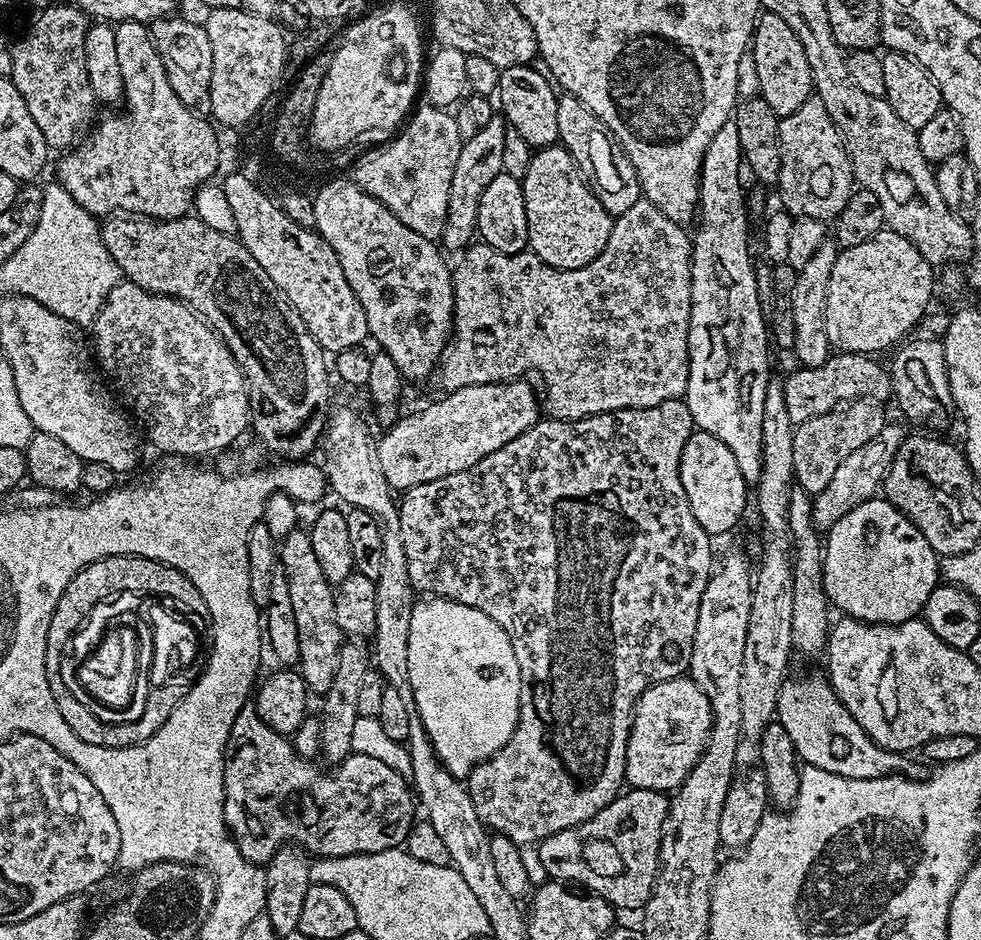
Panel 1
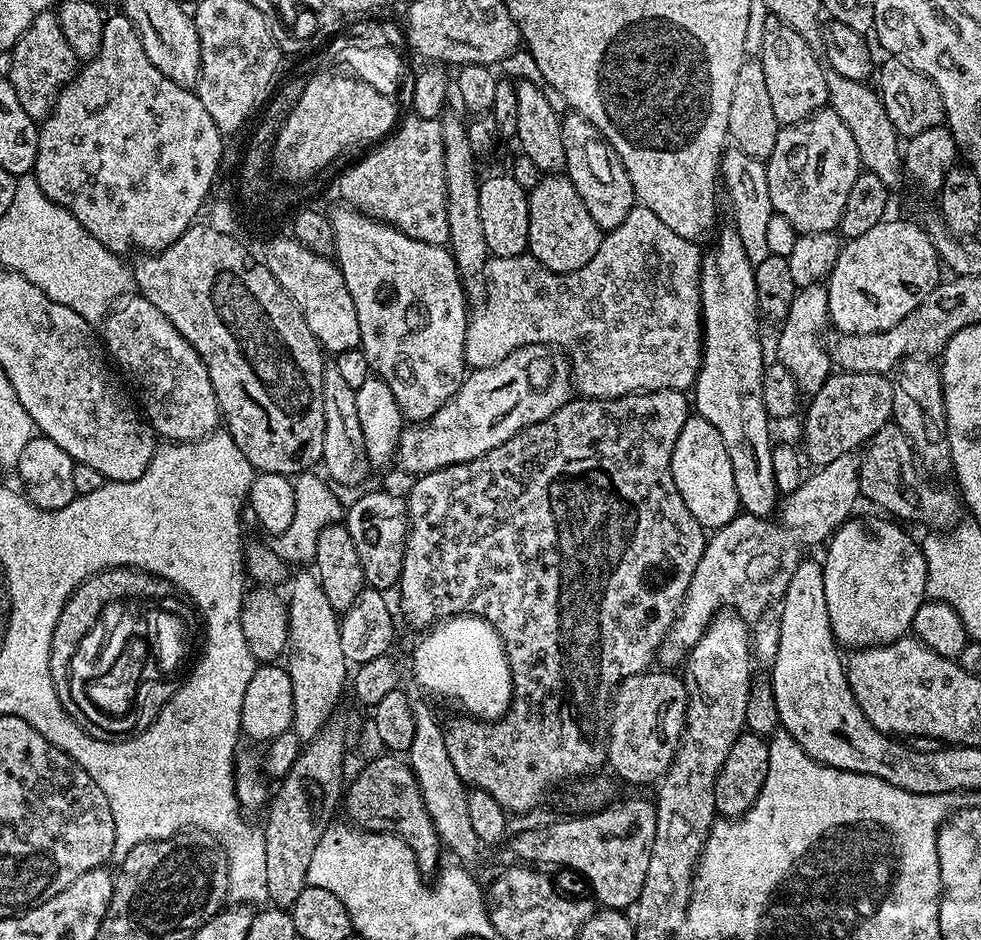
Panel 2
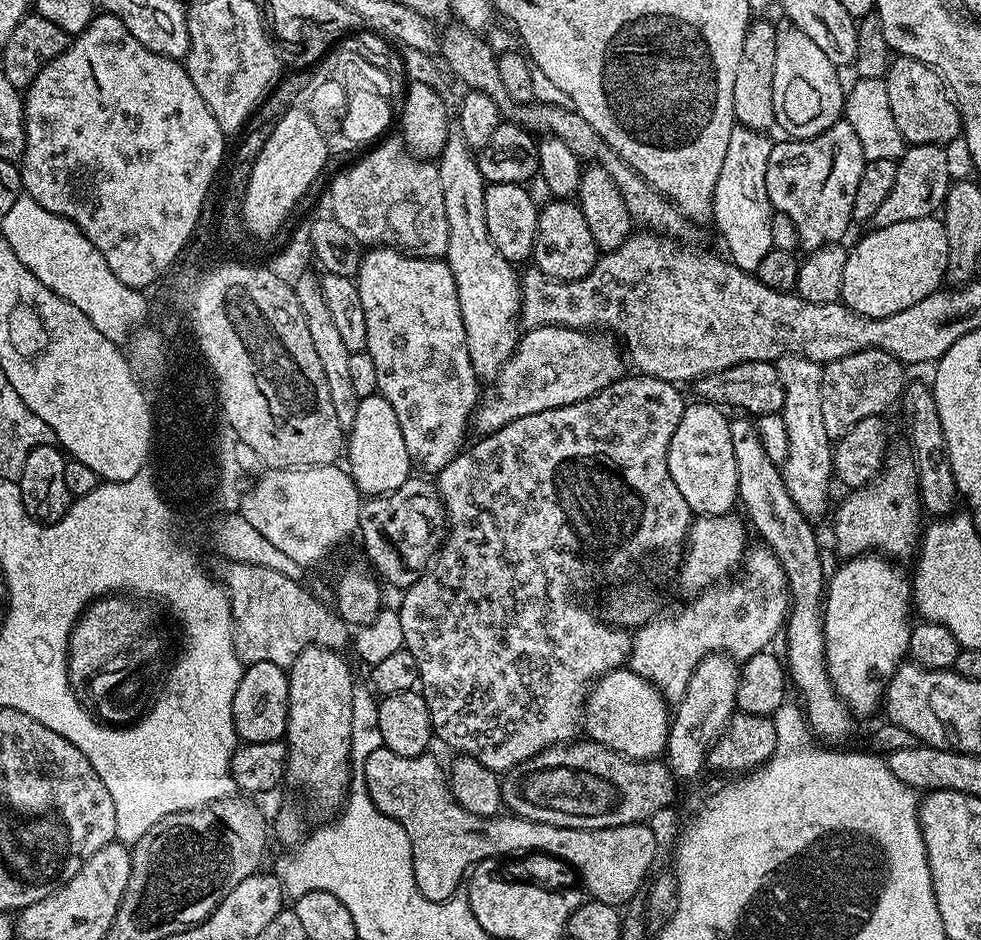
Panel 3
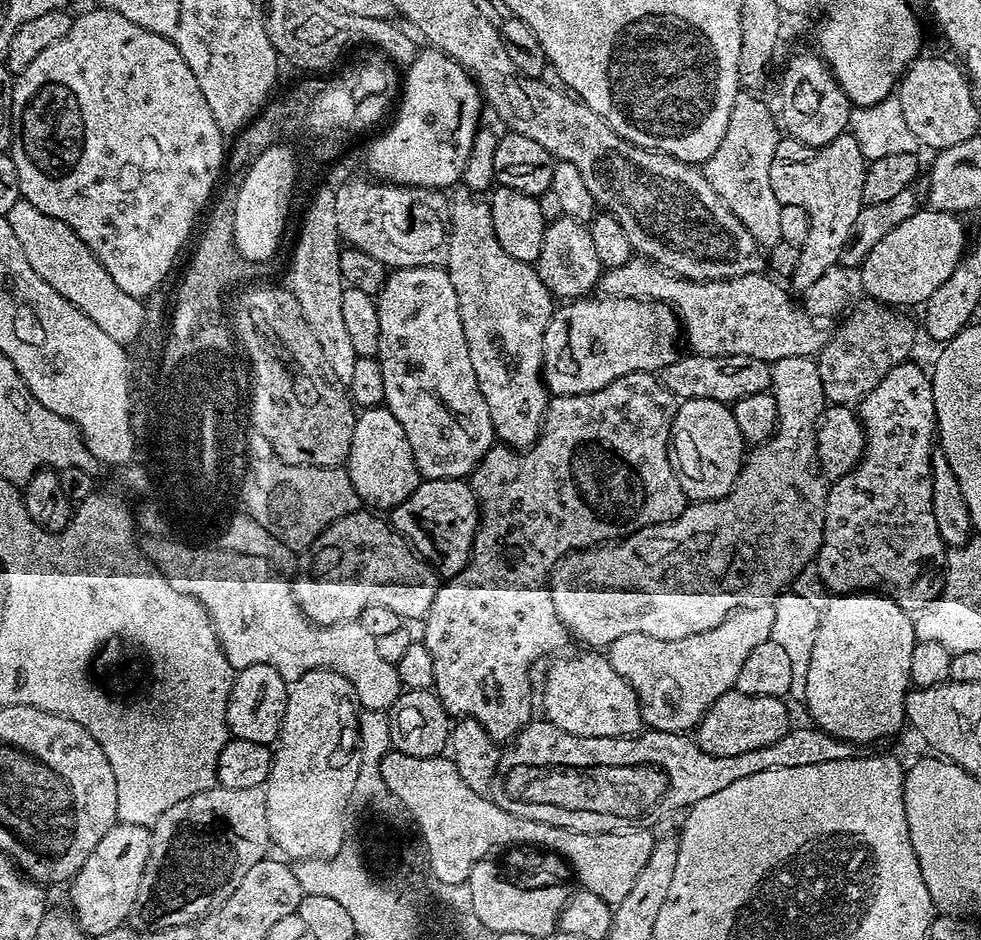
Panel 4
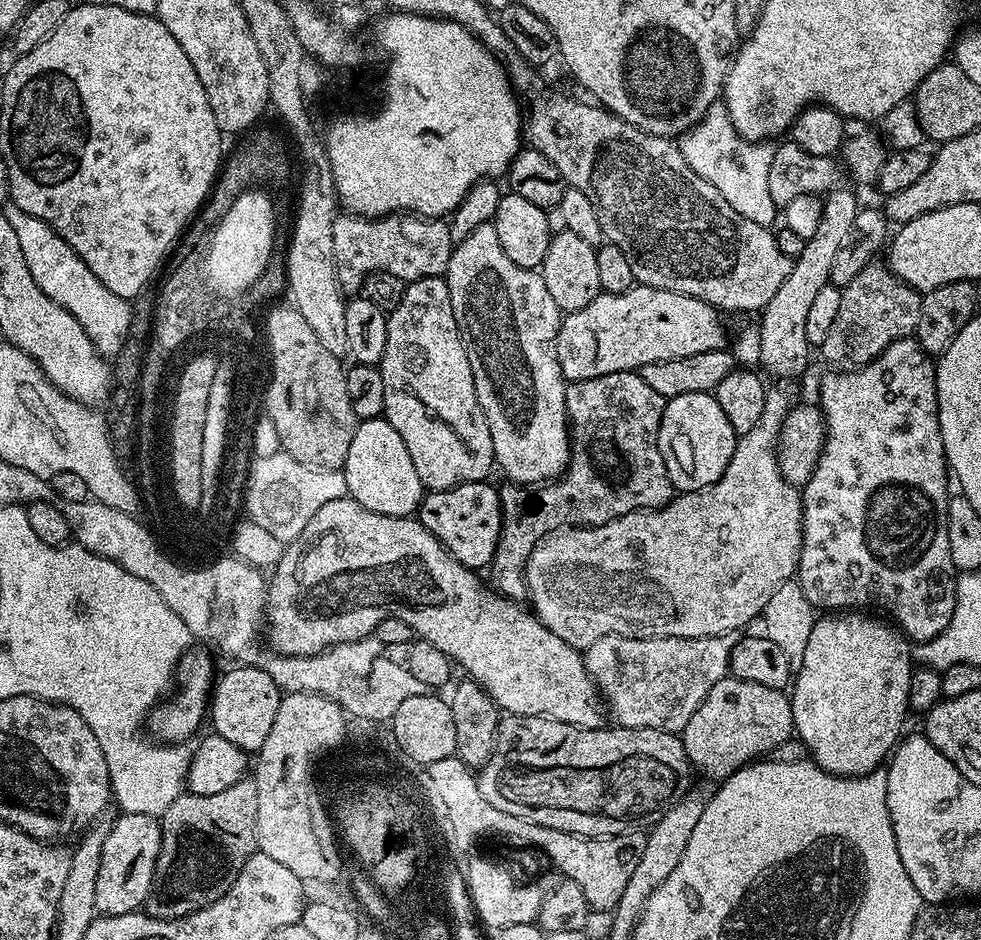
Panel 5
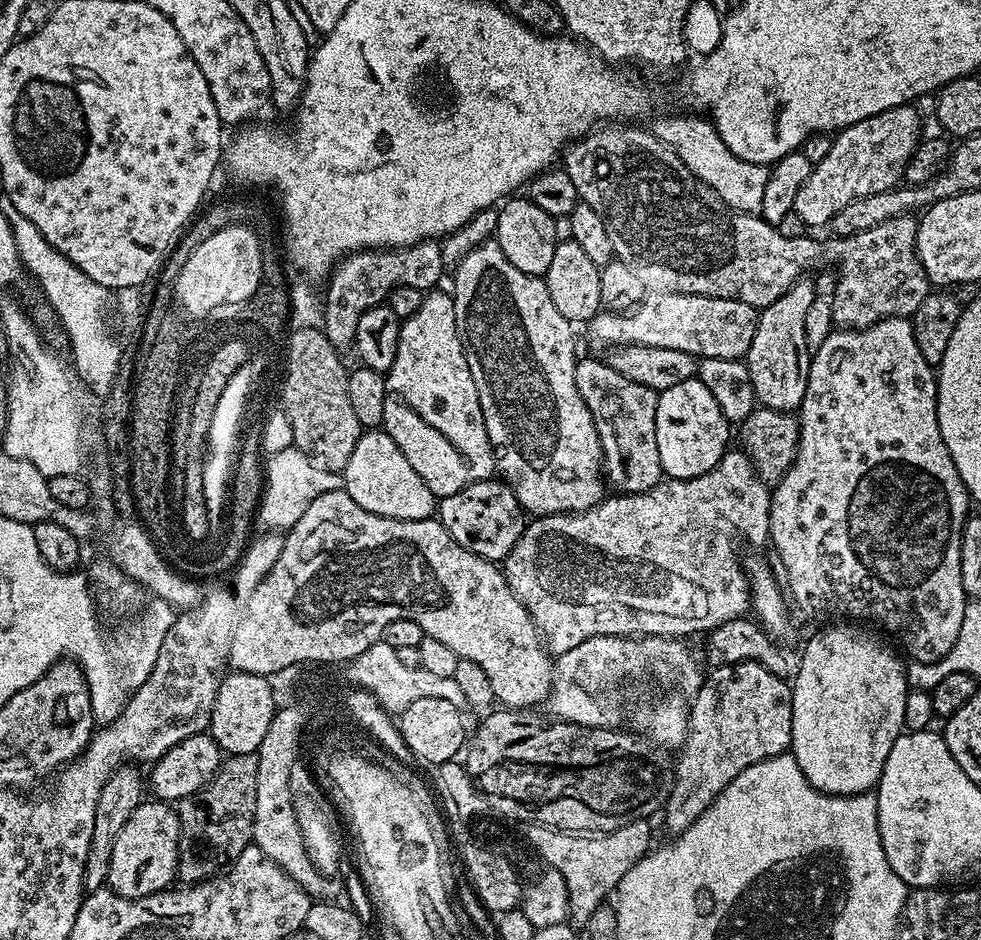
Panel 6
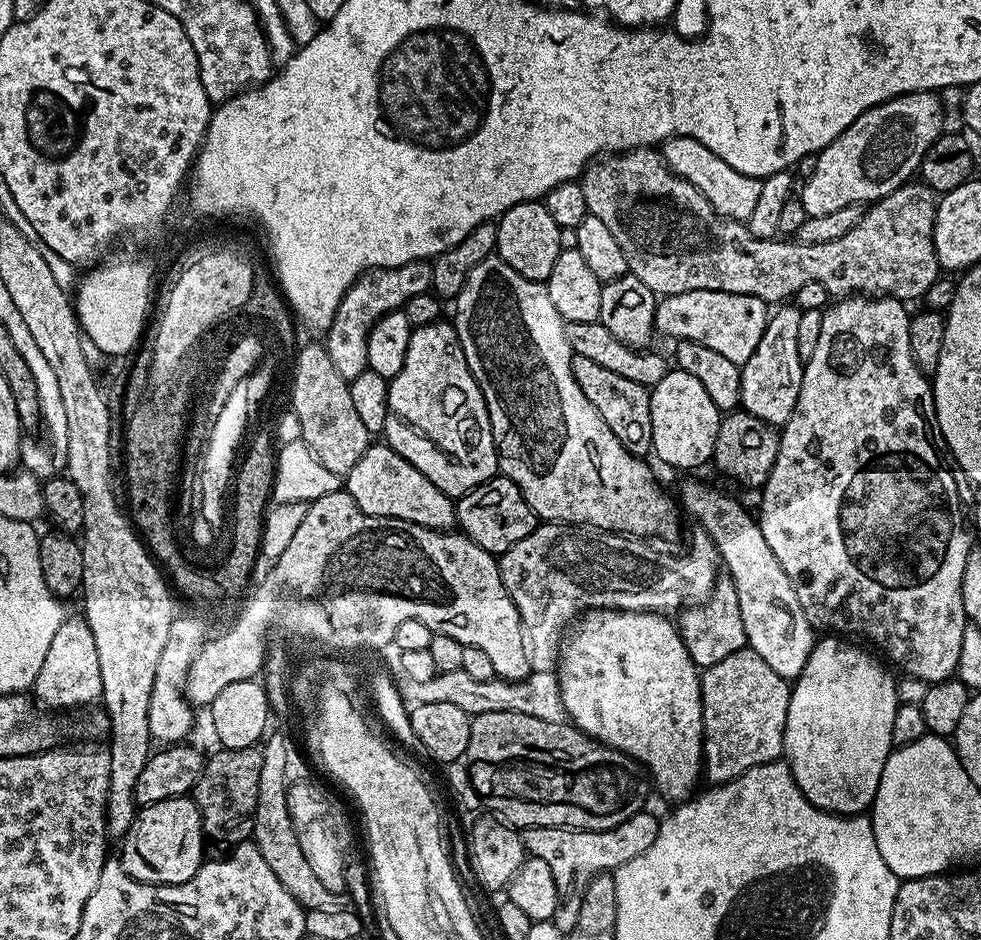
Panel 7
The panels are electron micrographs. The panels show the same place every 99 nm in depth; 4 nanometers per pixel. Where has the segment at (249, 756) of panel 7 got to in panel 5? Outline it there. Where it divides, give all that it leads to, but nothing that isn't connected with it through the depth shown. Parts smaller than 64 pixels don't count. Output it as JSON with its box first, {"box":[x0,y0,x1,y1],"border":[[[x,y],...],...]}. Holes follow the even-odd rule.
{"box":[146,778,258,920],"border":[[[252,778],[234,782],[234,786],[221,790],[218,794],[181,794],[177,800],[170,802],[163,816],[159,817],[162,846],[152,879],[152,889],[146,901],[148,915],[156,916],[160,920],[176,920],[179,916],[202,910],[210,906],[210,902],[222,898],[222,894],[226,894],[226,890],[234,886],[234,878],[238,878],[242,866],[246,866],[246,858],[250,858],[257,851],[257,818],[258,786]]]}

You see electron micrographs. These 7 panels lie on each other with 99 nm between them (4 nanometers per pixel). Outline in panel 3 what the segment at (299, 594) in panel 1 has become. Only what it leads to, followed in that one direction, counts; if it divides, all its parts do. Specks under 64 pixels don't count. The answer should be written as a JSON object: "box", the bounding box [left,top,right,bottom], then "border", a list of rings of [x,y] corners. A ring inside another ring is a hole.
{"box":[287,646,354,809],"border":[[[309,646],[303,648],[288,672],[288,745],[287,779],[296,788],[312,795],[312,800],[320,808],[339,809],[344,803],[348,790],[348,779],[352,776],[350,758],[350,706],[354,698],[354,681],[348,664],[339,651],[331,648]]]}

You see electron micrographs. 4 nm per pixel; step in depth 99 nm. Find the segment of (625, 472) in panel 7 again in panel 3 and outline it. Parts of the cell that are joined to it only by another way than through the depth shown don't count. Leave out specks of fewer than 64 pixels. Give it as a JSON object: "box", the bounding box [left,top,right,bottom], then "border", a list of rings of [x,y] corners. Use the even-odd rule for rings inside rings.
{"box":[438,130,520,381],"border":[[[459,130],[448,133],[448,141],[438,157],[438,167],[442,178],[442,198],[446,202],[446,222],[450,230],[448,255],[450,270],[454,274],[454,286],[458,290],[458,306],[462,310],[462,326],[468,339],[470,362],[481,381],[491,381],[501,366],[512,357],[518,343],[517,320],[520,315],[520,276],[515,272],[513,261],[502,258],[486,230],[484,213],[484,190],[486,182],[476,165],[476,156],[468,149]]]}

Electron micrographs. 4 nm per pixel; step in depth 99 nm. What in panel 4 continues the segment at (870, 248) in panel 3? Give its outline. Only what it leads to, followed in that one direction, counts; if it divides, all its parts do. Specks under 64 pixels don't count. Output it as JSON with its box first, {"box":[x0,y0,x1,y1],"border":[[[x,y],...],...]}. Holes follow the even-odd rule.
{"box":[858,210,964,306],"border":[[[917,210],[916,213],[900,222],[868,254],[858,268],[860,280],[869,297],[889,306],[916,304],[923,306],[954,274],[954,266],[964,257],[964,224],[959,215],[950,212]]]}

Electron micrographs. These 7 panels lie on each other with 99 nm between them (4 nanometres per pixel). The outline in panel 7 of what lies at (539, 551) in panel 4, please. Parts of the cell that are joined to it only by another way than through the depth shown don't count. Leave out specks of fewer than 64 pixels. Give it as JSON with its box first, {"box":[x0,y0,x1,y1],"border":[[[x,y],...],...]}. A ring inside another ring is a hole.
{"box":[572,355,652,457],"border":[[[578,355],[572,357],[572,373],[574,382],[578,382],[582,394],[586,394],[594,410],[602,414],[602,422],[606,422],[606,426],[614,430],[622,446],[626,446],[626,450],[634,456],[647,457],[652,452],[649,389],[638,382],[630,382],[630,378],[621,378],[603,366],[597,366],[590,358]]]}

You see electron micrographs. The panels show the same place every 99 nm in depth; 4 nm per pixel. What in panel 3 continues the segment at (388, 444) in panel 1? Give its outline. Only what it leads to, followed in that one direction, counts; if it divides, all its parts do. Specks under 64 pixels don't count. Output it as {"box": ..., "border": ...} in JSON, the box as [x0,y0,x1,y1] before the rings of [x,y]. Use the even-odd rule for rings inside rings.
{"box":[474,324,621,434],"border":[[[557,324],[527,329],[519,337],[512,357],[494,377],[493,388],[479,397],[474,413],[475,431],[477,428],[480,434],[496,432],[518,418],[526,418],[526,414],[538,414],[542,410],[582,402],[621,379],[621,349],[596,336],[599,335]]]}

